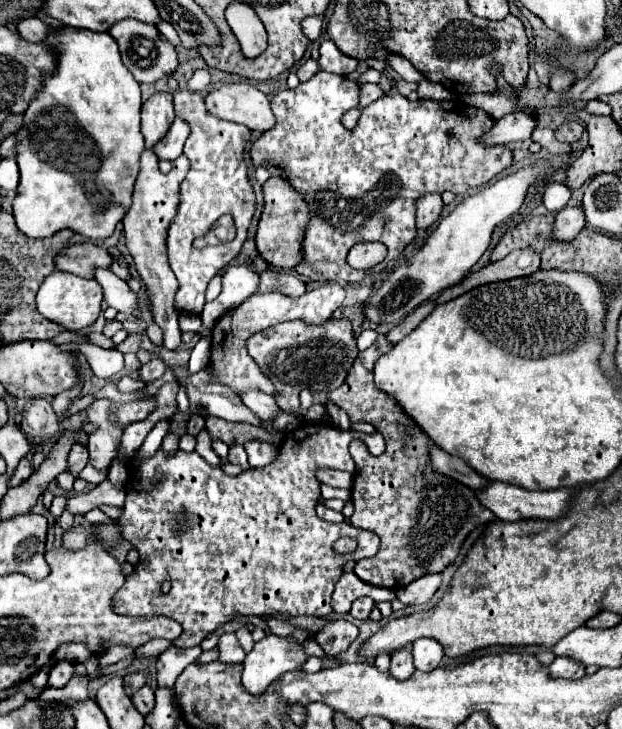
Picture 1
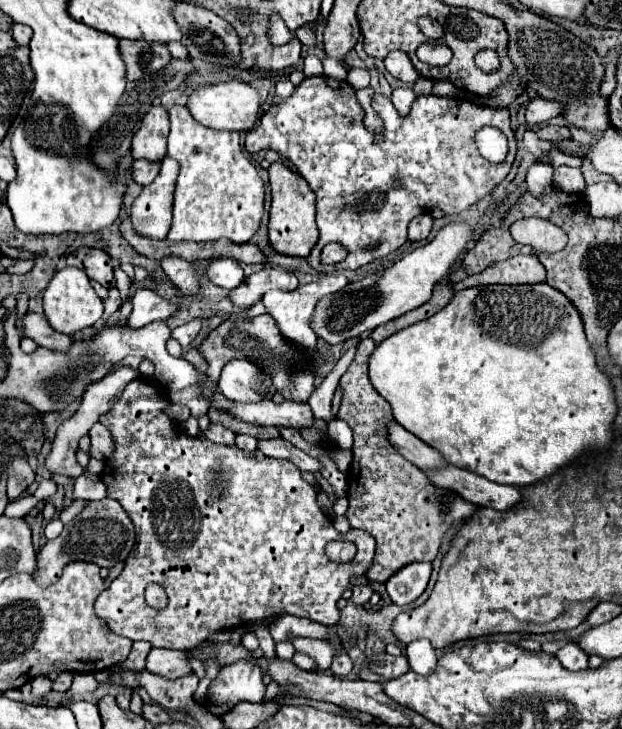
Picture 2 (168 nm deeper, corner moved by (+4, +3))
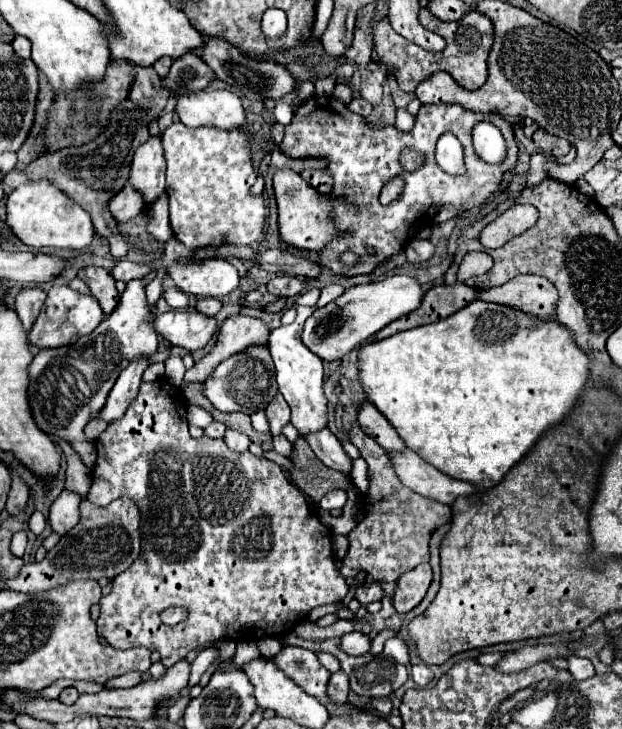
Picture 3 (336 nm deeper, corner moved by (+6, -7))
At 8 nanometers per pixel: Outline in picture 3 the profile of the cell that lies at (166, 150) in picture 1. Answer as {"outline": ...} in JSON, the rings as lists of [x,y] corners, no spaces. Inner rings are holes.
{"outline":[[[125,183],[123,191],[119,191],[119,195],[115,195],[115,199],[111,199],[111,213],[115,215],[117,223],[129,221],[135,215],[139,215],[141,211],[143,211],[143,195],[139,191],[135,191],[131,183]]]}

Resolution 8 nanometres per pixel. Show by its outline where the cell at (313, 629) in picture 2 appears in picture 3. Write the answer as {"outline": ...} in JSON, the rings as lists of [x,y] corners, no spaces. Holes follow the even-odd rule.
{"outline":[[[351,631],[341,637],[339,649],[345,653],[351,653],[351,655],[359,655],[359,653],[363,655],[363,653],[369,653],[369,645],[371,645],[371,639],[365,633]]]}

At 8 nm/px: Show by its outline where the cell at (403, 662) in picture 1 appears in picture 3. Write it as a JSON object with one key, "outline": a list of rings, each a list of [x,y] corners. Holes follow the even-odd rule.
{"outline":[[[327,639],[321,643],[311,643],[309,649],[323,649],[327,653],[335,653],[341,669],[347,673],[351,681],[351,689],[365,697],[385,697],[397,691],[407,681],[407,669],[401,663],[395,663],[391,657],[379,655],[347,655],[337,649],[339,639]]]}

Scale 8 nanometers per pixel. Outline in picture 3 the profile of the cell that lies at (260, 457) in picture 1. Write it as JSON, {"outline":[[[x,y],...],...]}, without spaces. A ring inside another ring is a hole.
{"outline":[[[227,429],[227,435],[225,435],[223,441],[225,441],[227,447],[229,447],[231,451],[235,451],[235,453],[243,453],[243,451],[247,451],[249,445],[251,445],[251,441],[247,439],[247,435],[243,435],[243,433],[239,433],[239,431],[231,431],[231,429]]]}

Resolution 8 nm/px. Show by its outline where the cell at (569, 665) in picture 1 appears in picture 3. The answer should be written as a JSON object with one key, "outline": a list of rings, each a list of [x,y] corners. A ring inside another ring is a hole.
{"outline":[[[569,655],[567,657],[567,671],[571,673],[573,679],[581,681],[581,679],[589,679],[595,675],[595,669],[593,669],[593,663],[589,659],[583,659],[583,657],[577,657],[577,655]]]}

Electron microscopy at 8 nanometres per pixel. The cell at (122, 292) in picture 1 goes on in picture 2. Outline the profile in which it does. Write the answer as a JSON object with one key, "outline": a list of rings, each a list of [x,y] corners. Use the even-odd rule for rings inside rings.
{"outline":[[[141,289],[133,297],[133,313],[131,313],[127,325],[131,329],[139,329],[153,321],[167,321],[169,317],[173,317],[177,313],[177,309],[179,309],[179,305],[159,297],[155,291]]]}

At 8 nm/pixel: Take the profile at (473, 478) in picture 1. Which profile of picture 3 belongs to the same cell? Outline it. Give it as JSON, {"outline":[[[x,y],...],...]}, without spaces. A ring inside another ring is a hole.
{"outline":[[[363,401],[363,407],[359,411],[359,425],[387,453],[397,453],[397,451],[405,451],[407,449],[405,441],[399,437],[395,427],[369,401]]]}

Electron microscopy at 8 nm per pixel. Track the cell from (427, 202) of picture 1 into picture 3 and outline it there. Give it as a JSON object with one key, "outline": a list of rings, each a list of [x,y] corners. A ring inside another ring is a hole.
{"outline":[[[413,239],[407,249],[405,249],[405,255],[407,255],[407,261],[411,263],[421,263],[421,261],[427,261],[431,255],[435,253],[435,247],[429,239]]]}

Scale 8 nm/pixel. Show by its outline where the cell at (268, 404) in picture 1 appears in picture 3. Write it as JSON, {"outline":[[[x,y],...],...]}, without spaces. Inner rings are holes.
{"outline":[[[251,347],[251,351],[231,355],[223,363],[219,363],[219,367],[213,371],[213,377],[209,377],[203,385],[205,385],[207,399],[213,403],[215,409],[219,409],[223,413],[241,411],[241,413],[253,415],[255,411],[265,409],[277,395],[275,367],[273,367],[269,349],[267,347]]]}

